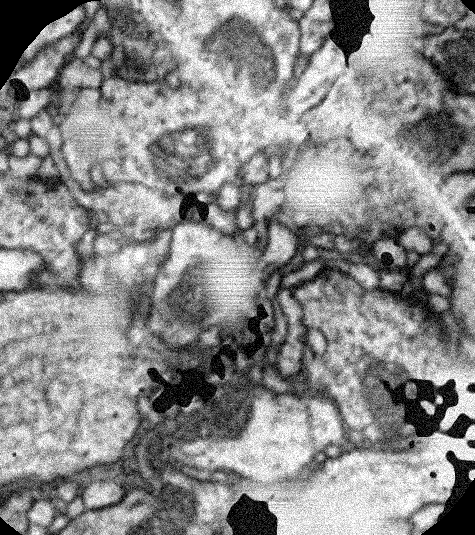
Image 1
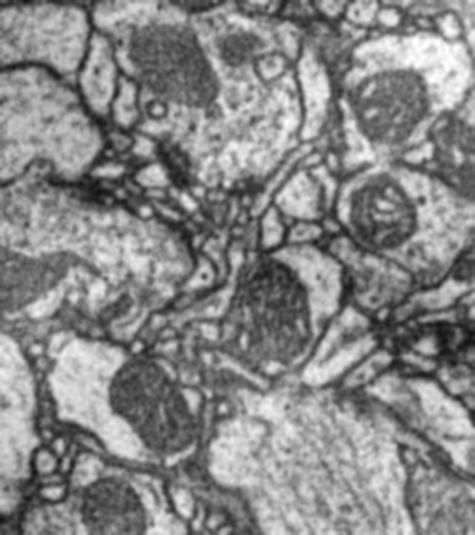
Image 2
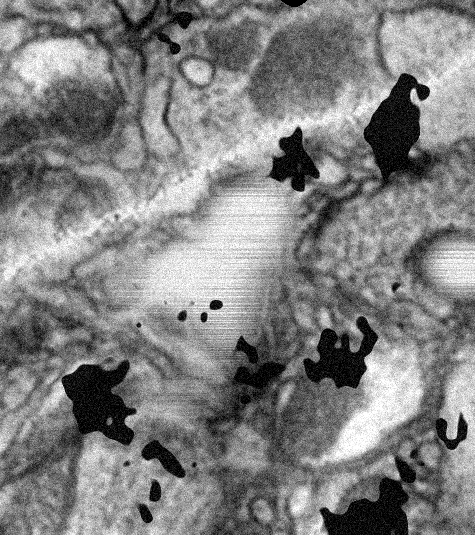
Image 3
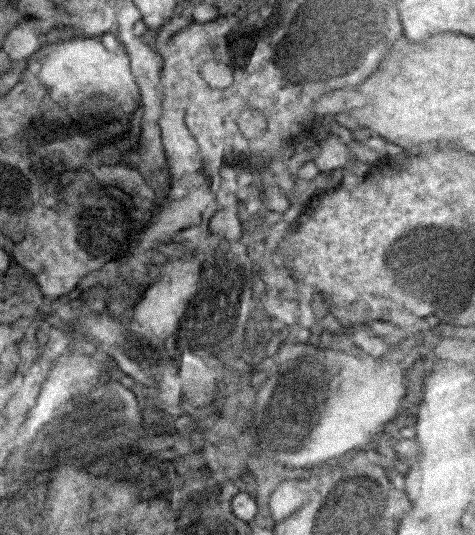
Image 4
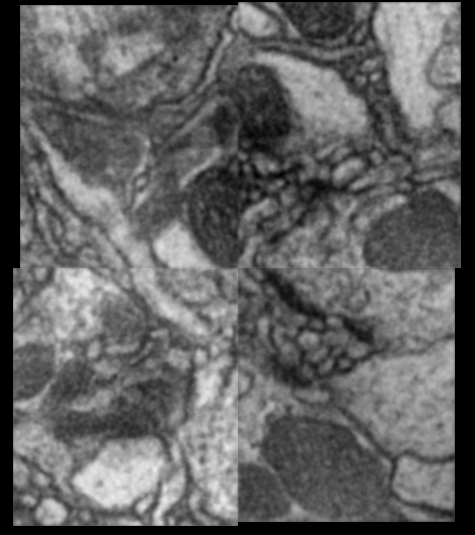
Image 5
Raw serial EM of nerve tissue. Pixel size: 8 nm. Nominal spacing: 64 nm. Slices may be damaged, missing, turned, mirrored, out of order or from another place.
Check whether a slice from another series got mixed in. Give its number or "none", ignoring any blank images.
none

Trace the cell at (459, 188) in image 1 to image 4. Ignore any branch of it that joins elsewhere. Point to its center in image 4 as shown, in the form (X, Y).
(335, 102)

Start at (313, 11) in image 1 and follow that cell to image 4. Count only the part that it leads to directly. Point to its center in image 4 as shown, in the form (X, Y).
(93, 15)

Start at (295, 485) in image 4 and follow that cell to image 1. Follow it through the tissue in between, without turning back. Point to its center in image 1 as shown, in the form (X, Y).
(105, 495)

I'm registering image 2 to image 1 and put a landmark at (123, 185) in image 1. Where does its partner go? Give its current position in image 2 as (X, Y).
(409, 273)

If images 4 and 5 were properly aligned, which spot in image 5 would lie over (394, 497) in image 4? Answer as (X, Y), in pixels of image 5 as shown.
(359, 14)

